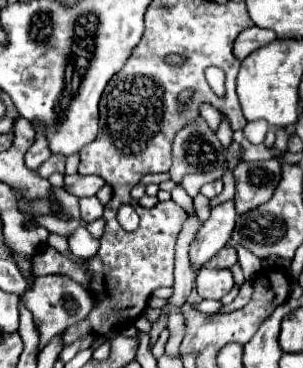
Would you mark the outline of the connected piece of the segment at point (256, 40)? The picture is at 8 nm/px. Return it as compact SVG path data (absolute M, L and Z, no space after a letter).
M251 26L247 30L243 30L237 40L235 40L235 56L239 60L247 58L251 52L255 52L259 46L265 46L269 42L275 40L275 32L259 28L259 26Z

